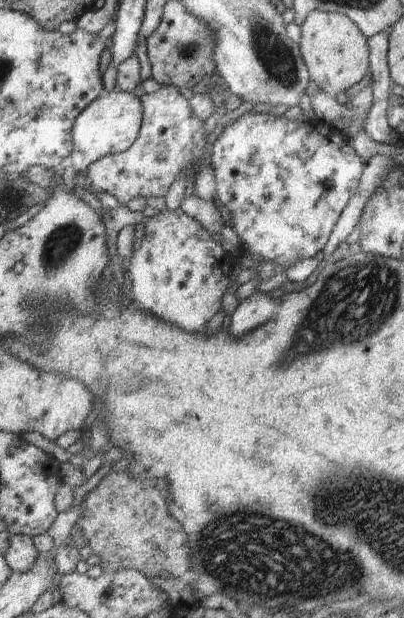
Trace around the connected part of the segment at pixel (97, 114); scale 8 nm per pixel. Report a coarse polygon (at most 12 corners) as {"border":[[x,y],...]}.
{"border":[[117,87],[76,119],[78,176],[140,137],[141,97]]}

